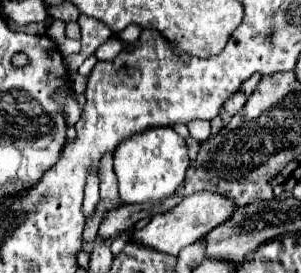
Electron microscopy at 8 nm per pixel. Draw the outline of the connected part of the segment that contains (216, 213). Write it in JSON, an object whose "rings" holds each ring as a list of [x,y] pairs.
{"rings":[[[205,192],[189,194],[169,212],[155,214],[145,228],[131,232],[129,238],[131,238],[131,242],[137,242],[139,246],[147,246],[157,252],[165,252],[169,256],[177,256],[185,246],[197,242],[201,236],[209,234],[215,226],[223,224],[233,214],[235,208],[237,206],[233,206],[233,202],[229,202],[229,198],[225,198],[221,194],[205,194]]]}

